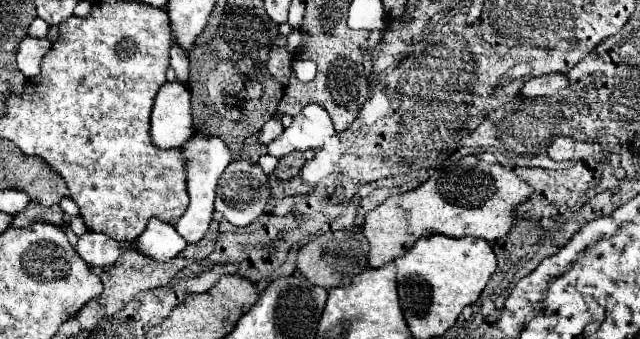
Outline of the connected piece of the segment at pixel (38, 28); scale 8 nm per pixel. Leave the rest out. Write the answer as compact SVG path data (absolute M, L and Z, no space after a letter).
M36 17L36 19L32 21L30 29L28 29L28 35L30 35L30 37L38 37L38 39L42 39L42 37L46 37L46 33L48 33L48 25L46 25L40 17Z

